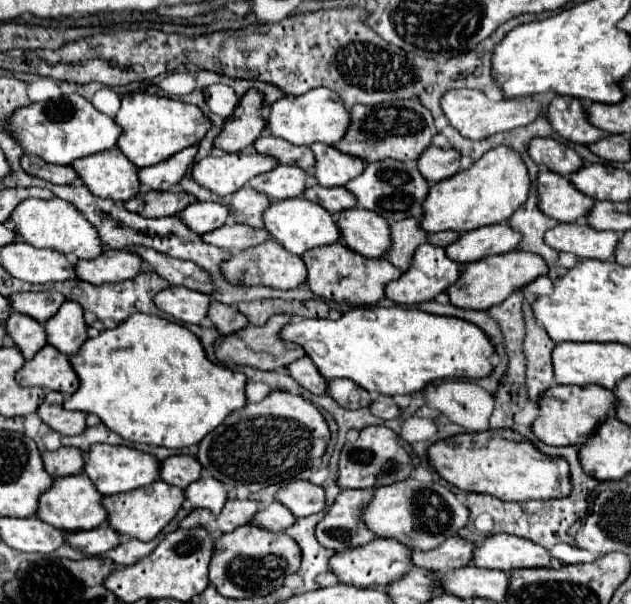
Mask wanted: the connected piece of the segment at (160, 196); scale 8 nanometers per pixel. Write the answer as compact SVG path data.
M143 189L139 195L129 199L125 207L143 217L169 217L181 213L187 205L197 199L185 191L153 191Z

